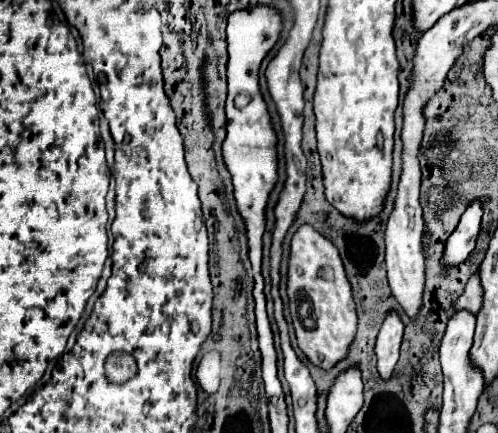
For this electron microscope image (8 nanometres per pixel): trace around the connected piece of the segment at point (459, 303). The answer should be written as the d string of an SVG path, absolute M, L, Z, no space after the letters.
M472 274L466 282L466 288L464 292L452 302L452 308L450 308L450 314L458 312L458 310L468 310L470 314L478 314L480 308L482 308L482 284L480 284L480 274Z

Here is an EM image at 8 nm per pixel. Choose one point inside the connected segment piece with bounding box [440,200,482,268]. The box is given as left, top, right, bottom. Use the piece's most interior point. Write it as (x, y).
(460, 243)

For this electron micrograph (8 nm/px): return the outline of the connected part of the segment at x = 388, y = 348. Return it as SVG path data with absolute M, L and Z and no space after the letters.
M396 310L388 312L384 318L384 324L378 332L376 340L376 356L378 356L378 372L382 378L390 378L394 364L398 360L398 350L404 334L404 324L402 318L398 316Z

